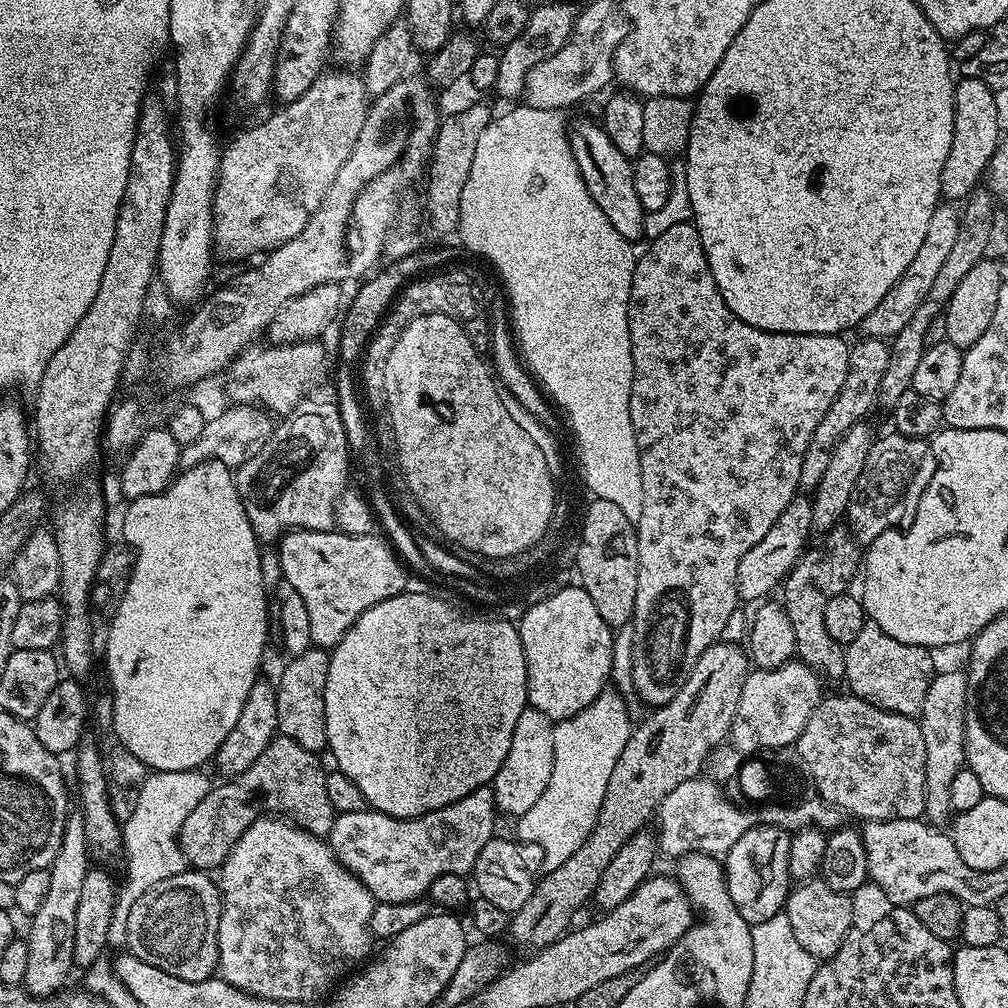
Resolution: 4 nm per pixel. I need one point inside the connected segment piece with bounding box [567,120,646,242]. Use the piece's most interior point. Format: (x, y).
(607, 172)

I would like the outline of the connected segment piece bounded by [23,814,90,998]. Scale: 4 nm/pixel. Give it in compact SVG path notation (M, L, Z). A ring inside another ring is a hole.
M80 814L69 815L64 827L62 846L50 865L50 890L36 912L31 913L32 929L26 933L30 946L30 967L26 970L23 987L31 996L41 998L55 997L60 987L72 976L76 964L74 958L74 921L78 915L78 898L82 894L82 881L90 867L90 849L86 838L84 817Z

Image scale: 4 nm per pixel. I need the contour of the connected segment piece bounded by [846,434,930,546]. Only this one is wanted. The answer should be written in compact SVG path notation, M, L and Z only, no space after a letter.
M891 434L875 441L870 450L870 458L866 458L866 466L862 466L862 474L858 474L858 486L854 486L854 494L850 498L846 527L861 546L867 546L878 538L878 534L890 527L888 511L896 504L896 499L908 488L908 483L916 476L924 455L929 455L927 443L918 438Z

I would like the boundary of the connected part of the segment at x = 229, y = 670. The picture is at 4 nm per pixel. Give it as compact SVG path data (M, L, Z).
M204 458L193 468L185 467L173 479L172 483L160 493L157 500L131 501L124 512L124 535L133 549L134 559L131 571L126 576L128 585L124 588L124 597L112 616L112 625L108 628L108 641L104 644L104 668L108 671L108 680L112 683L112 730L115 739L131 750L136 757L142 758L149 769L155 771L190 771L199 769L213 759L216 751L226 742L226 734L234 730L234 722L238 722L238 714L242 714L242 706L246 706L246 698L250 698L250 690L256 685L258 673L261 671L263 652L270 644L268 639L268 600L264 597L264 568L260 565L260 549L262 544L251 529L250 518L247 517L239 490L236 488L233 469L227 468L215 458Z

